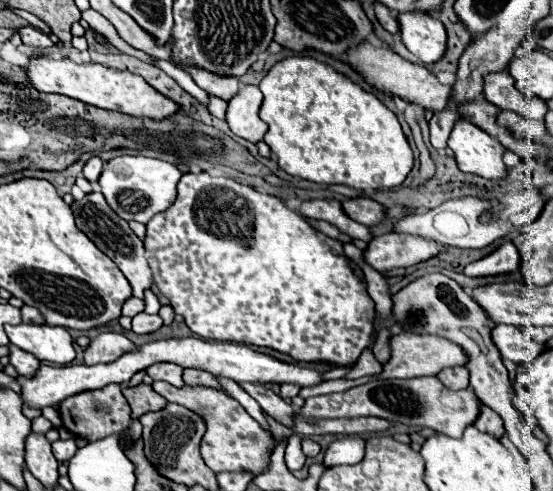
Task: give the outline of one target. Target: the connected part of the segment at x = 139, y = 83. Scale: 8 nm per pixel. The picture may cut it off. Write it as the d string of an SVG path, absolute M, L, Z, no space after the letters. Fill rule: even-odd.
M34 53L30 55L30 63L24 67L24 73L28 83L42 93L60 93L78 99L82 103L108 109L108 111L120 111L132 117L164 119L178 111L178 105L174 101L166 99L156 89L152 89L140 75L134 75L130 71L114 71L98 63L76 63L68 57L50 59L48 55Z

